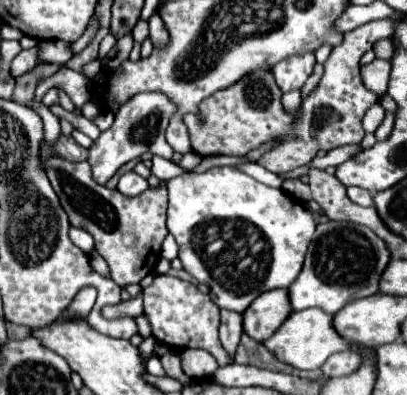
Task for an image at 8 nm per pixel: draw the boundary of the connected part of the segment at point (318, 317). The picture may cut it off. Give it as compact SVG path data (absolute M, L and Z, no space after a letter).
M308 308L304 312L292 312L290 318L276 330L276 334L272 334L272 338L268 338L264 342L264 346L270 352L274 352L278 356L278 360L292 364L294 368L300 368L300 370L316 370L328 360L330 354L336 354L342 350L352 350L352 348L358 350L366 358L374 360L374 356L376 356L374 348L354 346L352 342L342 338L332 324L332 314L324 314L324 310L316 310L316 308Z

